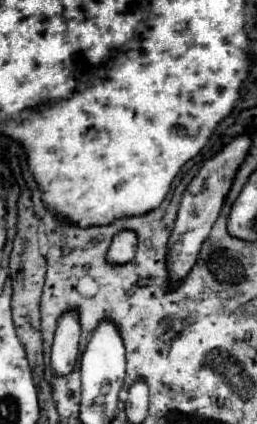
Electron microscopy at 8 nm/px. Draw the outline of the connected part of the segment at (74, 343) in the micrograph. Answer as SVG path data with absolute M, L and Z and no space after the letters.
M68 312L60 318L54 344L50 366L54 376L66 376L76 368L78 360L78 342L80 342L80 324L76 312Z

